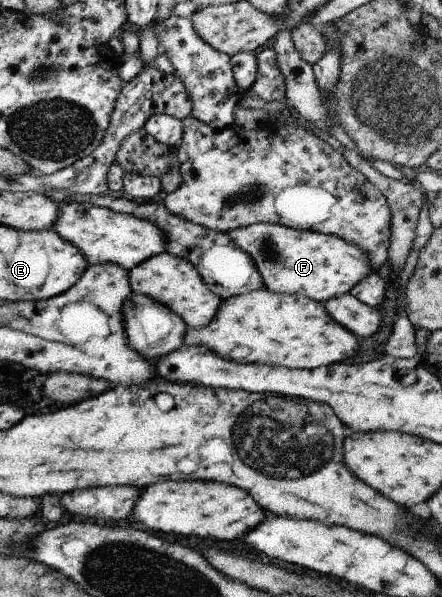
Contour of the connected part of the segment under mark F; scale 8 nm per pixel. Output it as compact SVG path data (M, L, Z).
M254 223L227 234L238 248L250 254L265 288L276 294L303 295L324 303L350 293L362 278L376 273L360 246L332 234L270 223Z

